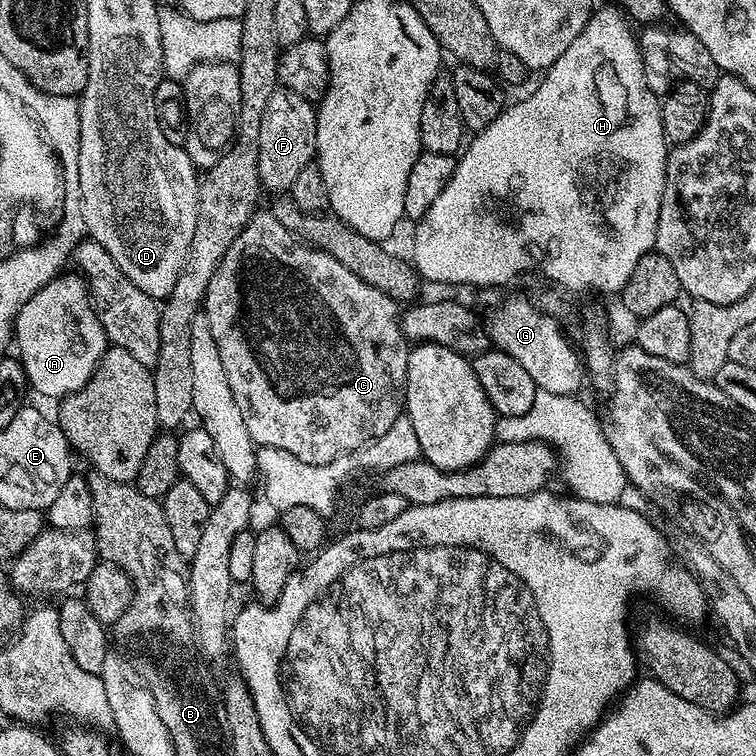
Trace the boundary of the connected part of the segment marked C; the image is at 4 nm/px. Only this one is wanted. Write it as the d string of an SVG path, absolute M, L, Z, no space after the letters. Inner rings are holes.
M257 210L252 213L243 232L241 232L238 238L234 238L230 250L226 250L226 254L220 259L218 270L210 282L208 291L204 293L202 312L203 315L208 317L210 322L210 334L214 334L214 342L218 346L218 354L222 357L222 366L226 370L226 378L230 382L230 390L234 390L234 402L238 402L238 410L242 410L242 422L246 426L246 430L250 430L250 438L253 444L261 448L286 450L286 454L294 454L294 458L302 458L302 462L325 464L326 462L334 462L339 456L349 456L351 452L358 451L365 444L371 444L372 441L382 438L382 434L386 434L386 430L390 430L390 426L394 426L396 419L405 411L404 387L406 386L406 362L408 361L410 351L410 341L404 336L404 331L400 329L401 309L399 307L396 309L395 302L388 296L391 295L385 289L375 288L366 282L362 282L362 278L358 278L358 274L354 274L354 270L342 266L342 262L338 262L338 258L330 258L330 254L319 252L311 244L299 240L293 232L286 230L286 226L282 226L282 222L278 222L278 218L274 218L272 211L264 210L263 212L263 210Z

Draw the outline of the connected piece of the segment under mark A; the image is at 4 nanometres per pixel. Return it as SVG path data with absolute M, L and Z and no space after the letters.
M61 274L56 276L17 315L14 333L14 348L17 348L19 361L24 365L24 373L27 376L27 383L36 392L44 396L56 396L63 398L76 392L94 374L98 362L104 357L110 341L104 333L104 324L100 320L100 314L93 297L88 295L88 286L83 275L67 276Z

